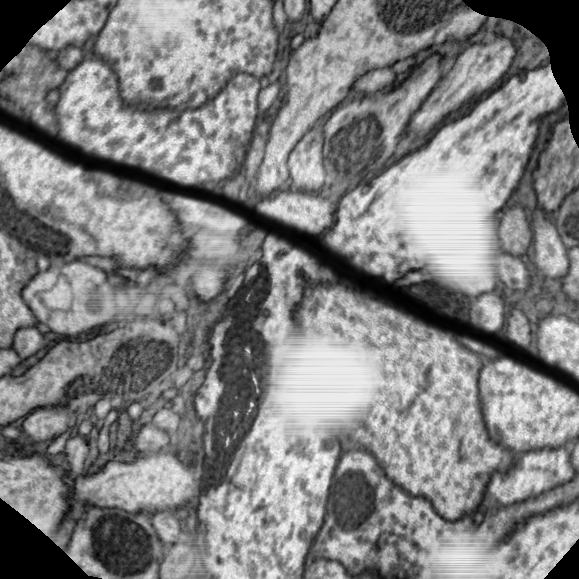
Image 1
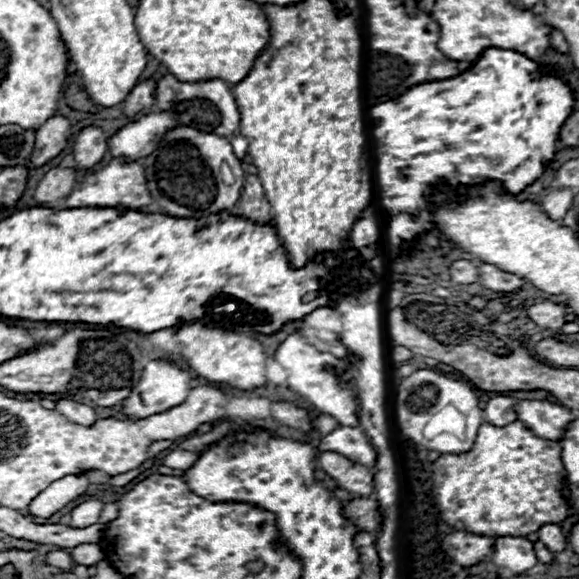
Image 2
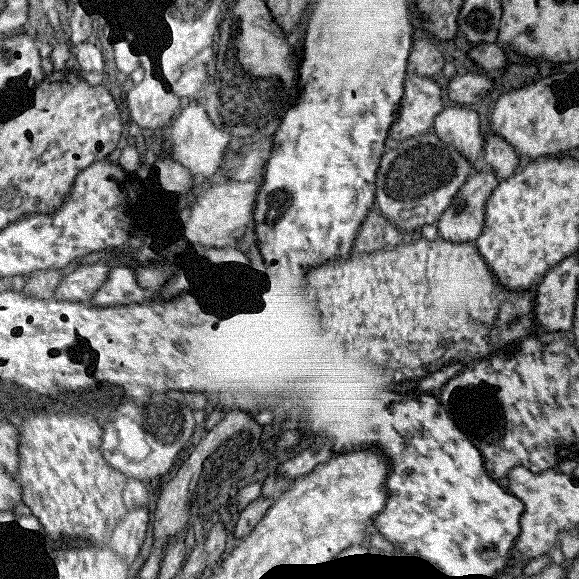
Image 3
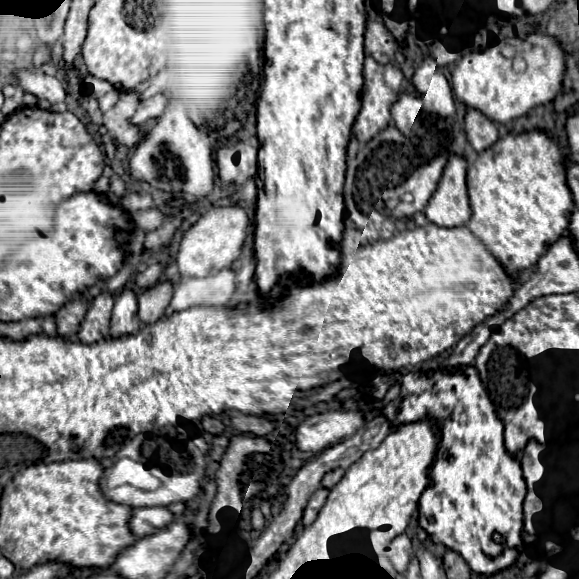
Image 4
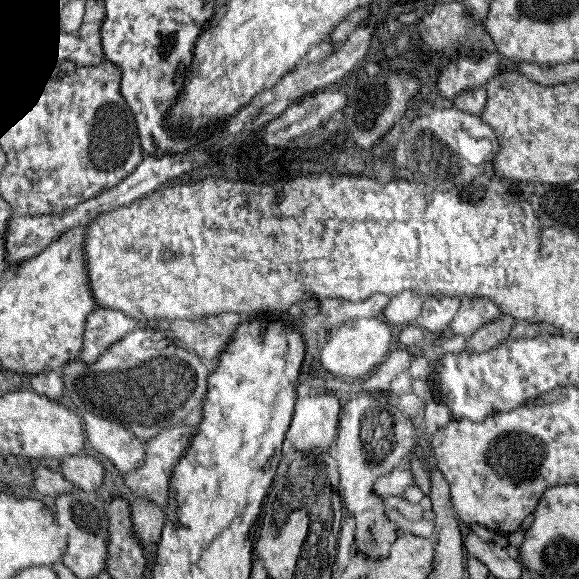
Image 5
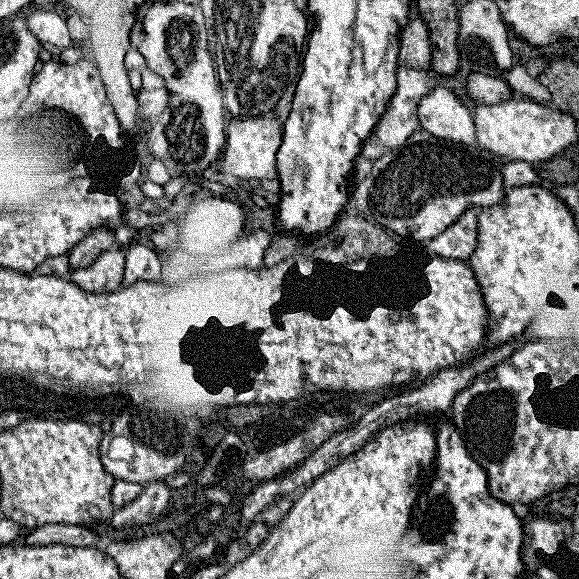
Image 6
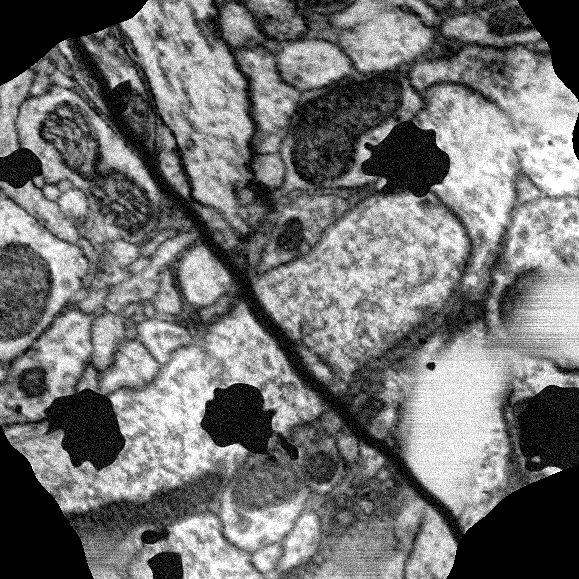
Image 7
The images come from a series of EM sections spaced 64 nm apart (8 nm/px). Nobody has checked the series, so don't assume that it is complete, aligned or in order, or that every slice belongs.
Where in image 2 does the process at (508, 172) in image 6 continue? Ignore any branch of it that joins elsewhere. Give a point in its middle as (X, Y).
(138, 101)

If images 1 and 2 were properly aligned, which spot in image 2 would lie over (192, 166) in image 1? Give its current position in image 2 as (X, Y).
(294, 457)

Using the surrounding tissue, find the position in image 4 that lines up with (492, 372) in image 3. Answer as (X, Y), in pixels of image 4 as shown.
(518, 332)

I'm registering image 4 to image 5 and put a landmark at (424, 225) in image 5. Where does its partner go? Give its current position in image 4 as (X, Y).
(154, 391)

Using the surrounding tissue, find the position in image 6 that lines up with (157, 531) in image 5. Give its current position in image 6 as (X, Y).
(406, 40)

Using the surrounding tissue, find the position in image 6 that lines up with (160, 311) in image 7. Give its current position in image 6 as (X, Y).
(153, 238)

